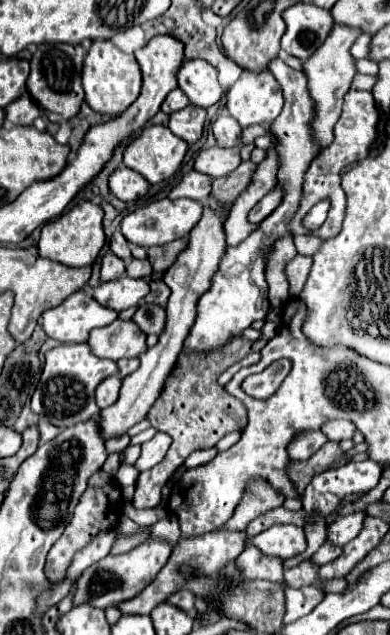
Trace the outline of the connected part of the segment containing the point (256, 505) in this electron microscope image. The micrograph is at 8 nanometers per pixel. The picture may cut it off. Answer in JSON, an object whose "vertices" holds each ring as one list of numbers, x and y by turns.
{"vertices":[[254,478,248,482,244,496,240,498,240,504,236,506,234,516,222,528,224,530,244,530,252,518,264,514,266,510,282,506,282,502,284,502,284,496,278,490,274,490,262,478]]}

